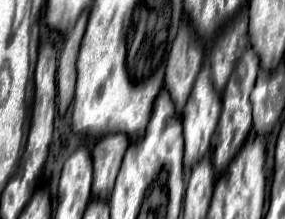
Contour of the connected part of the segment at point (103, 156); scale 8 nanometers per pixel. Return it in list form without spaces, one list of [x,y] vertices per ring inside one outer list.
[[[109,133],[109,137],[101,137],[93,147],[93,195],[95,197],[109,199],[127,145],[129,139],[123,133]]]

